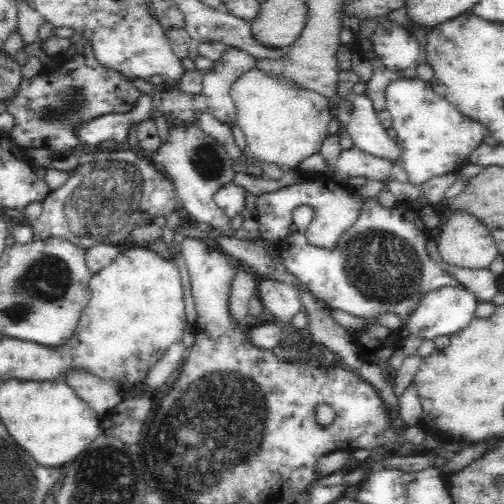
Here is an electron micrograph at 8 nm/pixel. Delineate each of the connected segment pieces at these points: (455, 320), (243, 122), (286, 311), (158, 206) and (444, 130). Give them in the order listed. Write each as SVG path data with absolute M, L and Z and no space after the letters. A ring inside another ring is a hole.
M462 283L437 288L421 298L416 310L410 314L406 327L412 335L422 340L434 340L437 336L450 336L468 326L468 323L475 317L474 312L476 312L479 299L473 289L466 289Z
M254 68L246 71L232 84L230 95L237 109L236 124L246 136L247 153L252 153L257 160L276 164L283 168L284 172L288 170L298 172L297 164L301 160L323 151L325 139L329 136L328 125L332 122L332 117L331 102L322 94L297 88L295 84L289 84L278 76Z
M261 277L256 294L268 312L280 318L280 324L286 322L290 326L293 316L303 310L298 289L288 283Z
M94 149L93 163L79 166L66 182L49 192L42 202L42 214L31 221L32 238L60 237L90 248L102 243L119 245L138 226L155 217L168 218L179 207L174 185L148 158L132 150L106 152Z
M416 78L394 80L385 91L387 110L392 116L391 128L398 134L400 158L396 164L407 172L408 181L416 187L435 176L454 172L462 160L484 143L490 131L478 121L461 114L450 102L438 97L429 86Z

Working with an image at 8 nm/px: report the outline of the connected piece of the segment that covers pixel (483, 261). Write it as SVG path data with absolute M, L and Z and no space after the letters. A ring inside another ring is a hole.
M442 210L442 214L444 222L441 226L441 235L437 239L437 247L443 260L460 268L488 268L499 255L496 241L490 235L490 229L482 224L482 221L478 221L478 218L466 212Z

